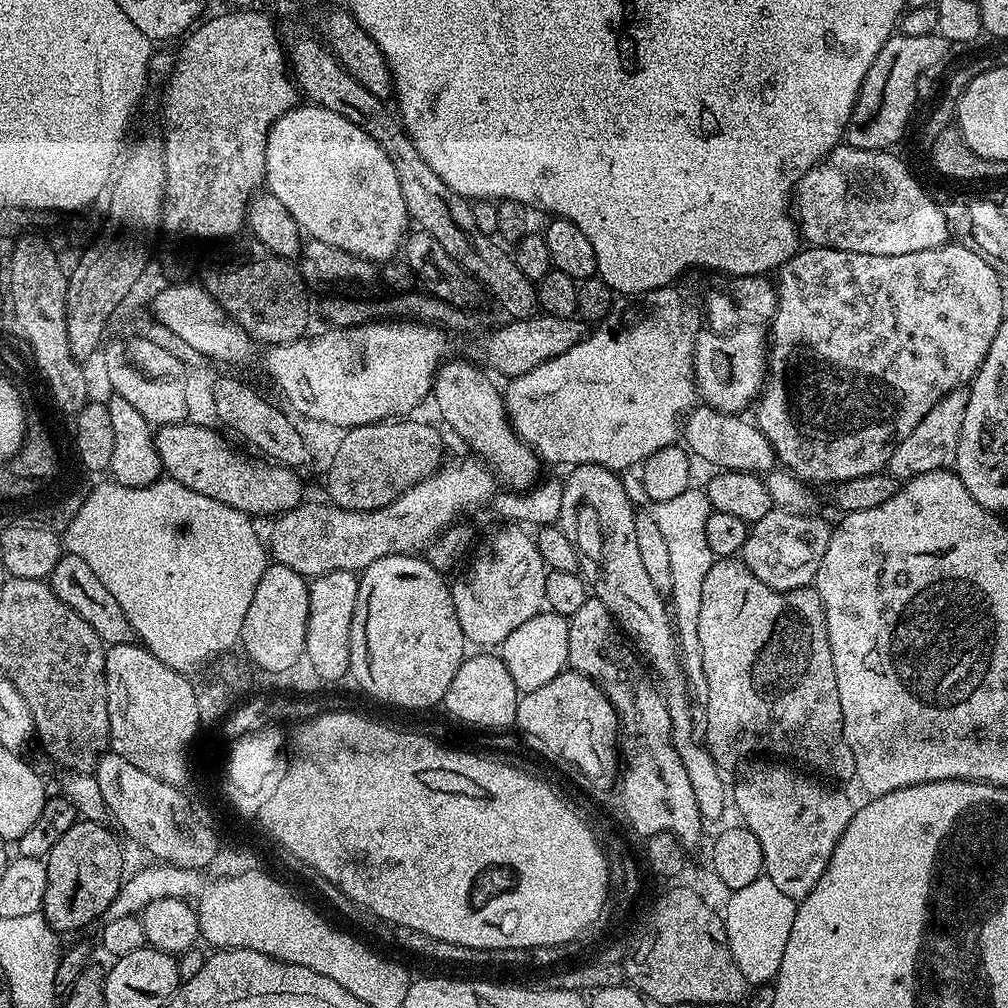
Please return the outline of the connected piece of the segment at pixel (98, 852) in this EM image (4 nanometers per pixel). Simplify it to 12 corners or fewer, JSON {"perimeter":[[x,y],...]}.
{"perimeter":[[89,820],[46,857],[42,911],[57,934],[107,913],[124,852]]}

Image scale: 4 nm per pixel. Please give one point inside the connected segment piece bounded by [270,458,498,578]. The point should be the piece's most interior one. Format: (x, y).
(313, 539)

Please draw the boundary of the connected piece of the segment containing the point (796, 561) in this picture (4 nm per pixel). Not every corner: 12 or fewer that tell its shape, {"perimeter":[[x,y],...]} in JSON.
{"perimeter":[[776,506],[742,559],[779,592],[815,581],[832,529]]}

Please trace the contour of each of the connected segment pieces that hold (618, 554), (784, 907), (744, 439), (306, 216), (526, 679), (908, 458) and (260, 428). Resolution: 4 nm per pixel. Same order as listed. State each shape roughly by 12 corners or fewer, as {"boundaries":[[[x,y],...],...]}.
{"boundaries":[[[579,464],[559,525],[581,575],[664,679],[700,819],[729,807],[698,736],[674,622],[613,469]],[[761,874],[722,908],[749,985],[775,981],[797,901]],[[702,404],[687,451],[713,469],[767,474],[776,451],[753,421]],[[319,106],[268,132],[267,191],[311,239],[391,261],[394,162]],[[541,610],[498,645],[517,693],[568,668],[568,621]],[[968,388],[950,390],[890,454],[897,482],[951,469]],[[232,376],[212,408],[261,457],[293,470],[312,452],[297,421]]]}

